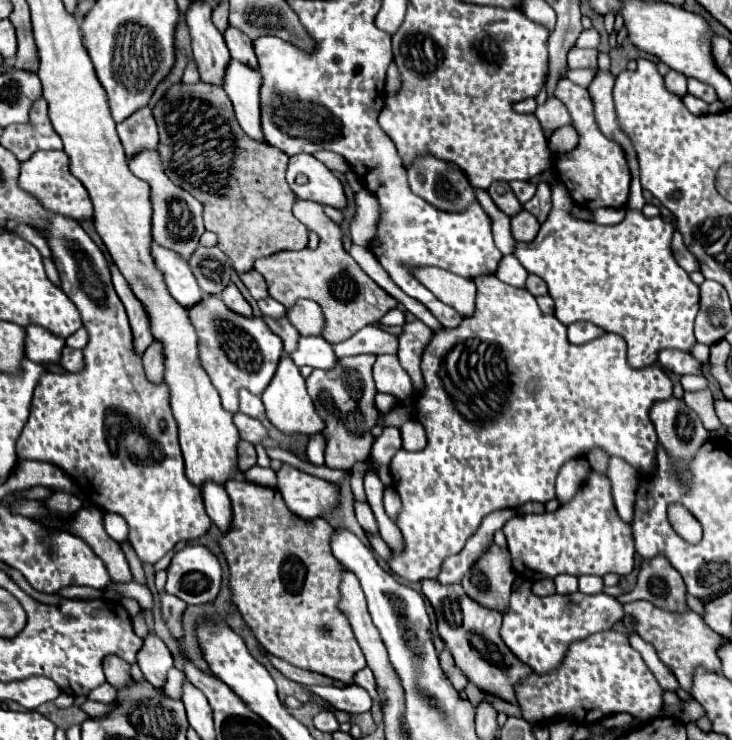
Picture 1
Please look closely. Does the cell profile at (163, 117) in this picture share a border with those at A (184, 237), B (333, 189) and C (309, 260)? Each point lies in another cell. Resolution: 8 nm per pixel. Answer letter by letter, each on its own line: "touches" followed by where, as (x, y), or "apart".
A: touches (182, 187)
B: touches (287, 181)
C: touches (276, 252)

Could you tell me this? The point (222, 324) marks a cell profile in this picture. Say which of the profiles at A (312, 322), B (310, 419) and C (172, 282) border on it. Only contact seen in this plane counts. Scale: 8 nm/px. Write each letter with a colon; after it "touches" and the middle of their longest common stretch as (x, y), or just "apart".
A: apart
B: touches (273, 375)
C: touches (196, 304)

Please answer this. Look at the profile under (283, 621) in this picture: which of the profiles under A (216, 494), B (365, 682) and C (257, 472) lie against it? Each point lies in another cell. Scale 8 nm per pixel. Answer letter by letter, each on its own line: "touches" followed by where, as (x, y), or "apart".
A: touches (232, 508)
B: touches (356, 672)
C: touches (259, 483)

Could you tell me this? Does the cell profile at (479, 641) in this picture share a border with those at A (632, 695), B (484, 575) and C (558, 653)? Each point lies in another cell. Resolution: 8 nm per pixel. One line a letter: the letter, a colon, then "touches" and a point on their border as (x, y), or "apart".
A: touches (516, 686)
B: touches (477, 601)
C: touches (512, 650)

